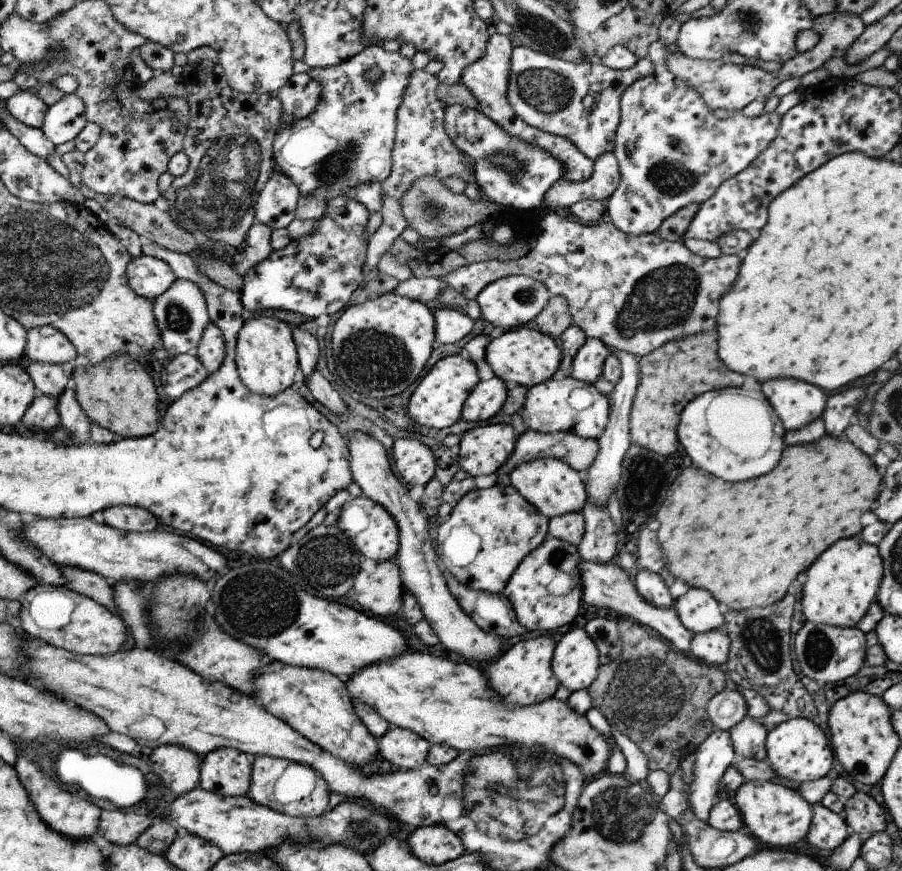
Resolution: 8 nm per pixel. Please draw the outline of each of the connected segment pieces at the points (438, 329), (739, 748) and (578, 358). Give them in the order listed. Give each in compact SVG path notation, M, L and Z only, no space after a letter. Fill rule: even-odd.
M434 307L435 344L454 344L467 337L474 321L464 312L452 307Z
M746 715L738 724L730 728L729 733L737 757L767 760L765 749L767 731L756 719Z
M587 337L573 358L571 375L578 380L594 384L603 374L602 367L610 354L614 354L599 338Z

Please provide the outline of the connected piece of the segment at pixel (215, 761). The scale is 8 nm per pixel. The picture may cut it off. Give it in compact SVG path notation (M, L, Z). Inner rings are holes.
M214 749L202 757L200 788L223 797L241 797L249 792L252 772L253 764L244 751Z

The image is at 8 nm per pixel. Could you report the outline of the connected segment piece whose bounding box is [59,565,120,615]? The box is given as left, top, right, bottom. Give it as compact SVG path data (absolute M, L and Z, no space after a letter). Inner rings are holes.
M60 565L59 569L66 579L64 587L94 599L115 615L120 615L112 596L113 588L102 575L72 565Z

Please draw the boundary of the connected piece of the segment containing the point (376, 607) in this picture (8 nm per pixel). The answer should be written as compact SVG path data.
M387 560L378 563L372 574L362 569L356 575L349 602L370 616L392 616L403 605L405 593L398 564Z

